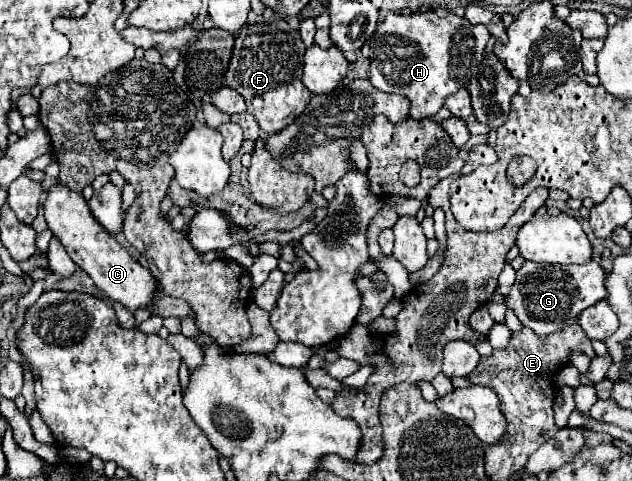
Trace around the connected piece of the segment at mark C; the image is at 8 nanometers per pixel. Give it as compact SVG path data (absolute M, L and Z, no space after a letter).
M58 181L46 191L42 207L48 229L62 241L70 259L90 275L90 279L104 295L126 305L130 311L136 311L138 307L144 305L150 307L156 289L154 275L146 267L142 267L136 259L132 259L128 251L110 233L106 233L102 225L98 225L96 217L88 211L90 207L82 193L74 193L72 189L66 189L66 185L60 185Z

